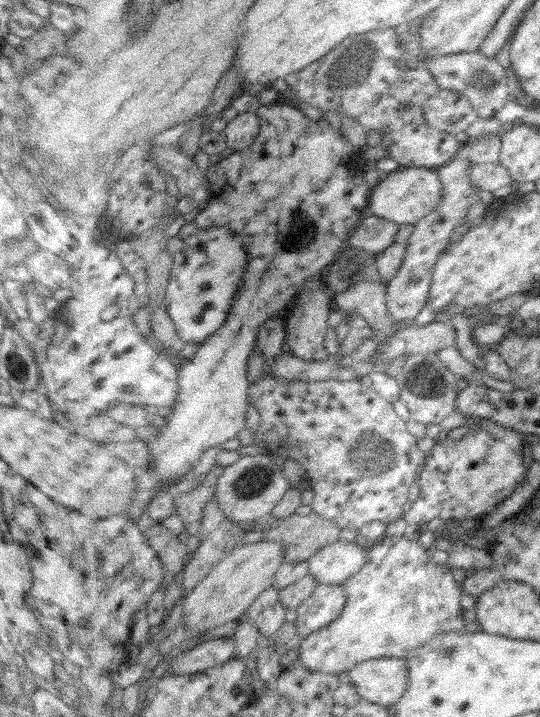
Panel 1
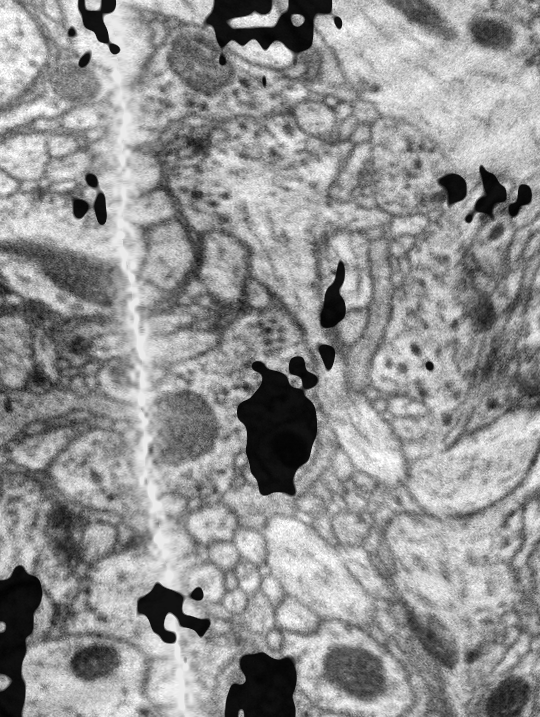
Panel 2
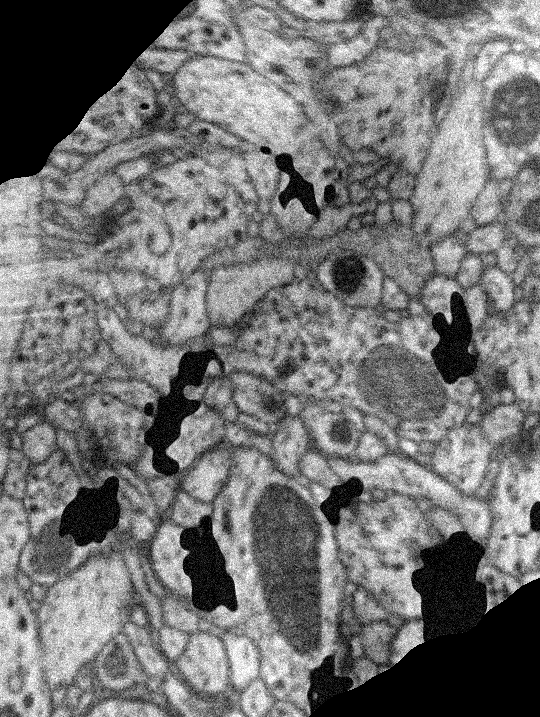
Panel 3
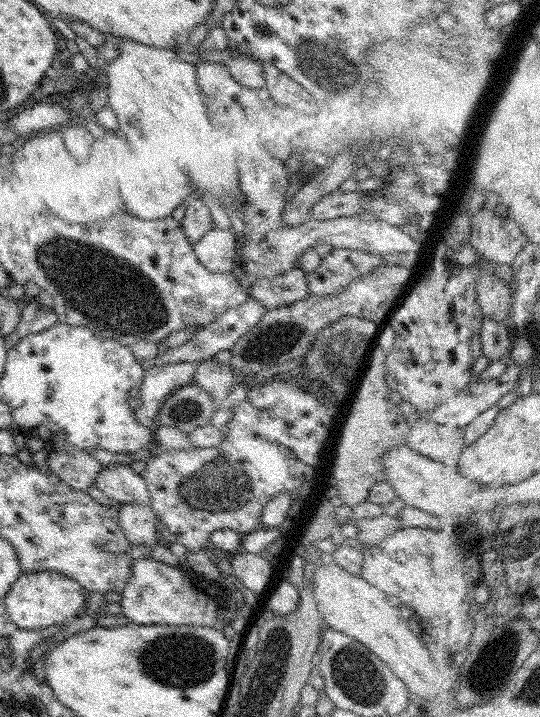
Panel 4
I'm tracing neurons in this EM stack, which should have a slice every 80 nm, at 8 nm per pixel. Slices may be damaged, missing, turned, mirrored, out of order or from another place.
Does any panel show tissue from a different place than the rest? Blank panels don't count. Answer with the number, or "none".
none

